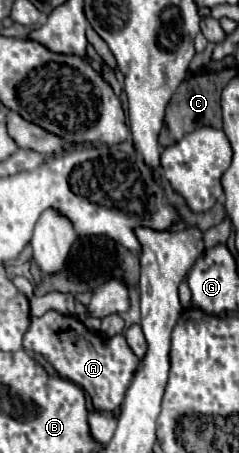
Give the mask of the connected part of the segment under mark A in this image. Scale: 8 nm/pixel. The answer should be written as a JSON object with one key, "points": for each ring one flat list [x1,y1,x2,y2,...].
{"points":[[51,310,41,318,31,318,31,326,23,338,23,346,27,350,43,354,61,376,69,378,85,392,89,392,97,410,119,414,123,394,127,392,127,386,131,384,133,372,139,364,137,356,129,350,121,334,115,338,99,338,97,334,89,332,77,318,63,316]]}

